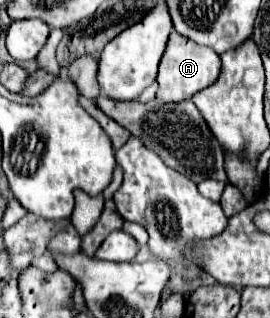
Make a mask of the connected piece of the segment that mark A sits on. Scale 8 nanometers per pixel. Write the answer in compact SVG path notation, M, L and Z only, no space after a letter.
M173 31L171 37L169 37L165 55L163 55L161 63L159 63L157 99L173 101L173 103L191 99L197 91L201 91L207 85L211 85L213 81L217 81L219 73L221 73L221 59L213 49L209 49L205 45L199 45L199 43L191 41L189 37L183 37L177 31Z

